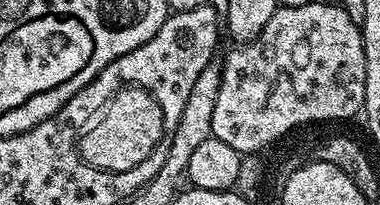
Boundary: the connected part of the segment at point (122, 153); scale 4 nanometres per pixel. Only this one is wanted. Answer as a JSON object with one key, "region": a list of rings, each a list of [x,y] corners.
{"region":[[[124,85],[123,89],[117,91],[106,106],[102,107],[98,117],[80,133],[77,145],[85,164],[98,170],[125,172],[144,162],[149,152],[153,152],[153,148],[157,148],[157,144],[164,141],[164,138],[163,113],[155,96],[148,90],[142,90],[140,86]]]}

